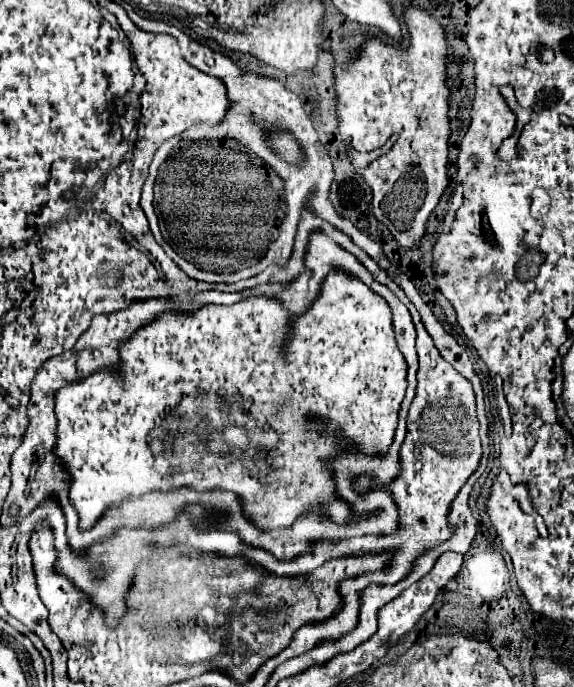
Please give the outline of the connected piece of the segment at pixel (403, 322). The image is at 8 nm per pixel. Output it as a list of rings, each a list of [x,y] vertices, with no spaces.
[[[380,285],[380,289],[376,293],[382,295],[392,307],[396,339],[398,339],[402,355],[408,361],[408,391],[406,391],[404,401],[412,403],[412,399],[416,395],[416,347],[414,347],[414,343],[416,343],[416,329],[414,329],[414,321],[412,321],[412,315],[408,313],[408,307],[404,307],[402,301],[386,285]]]

